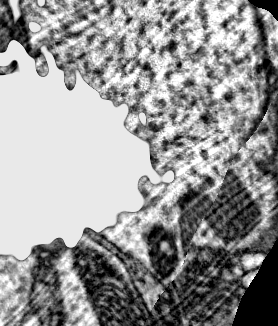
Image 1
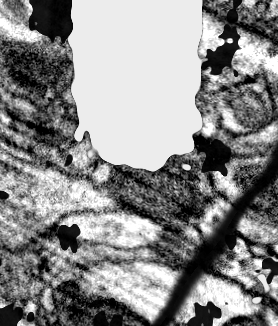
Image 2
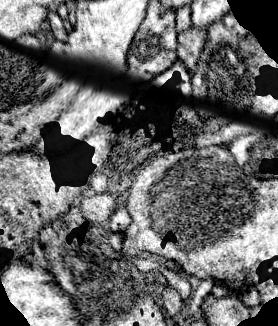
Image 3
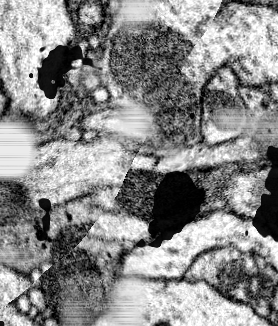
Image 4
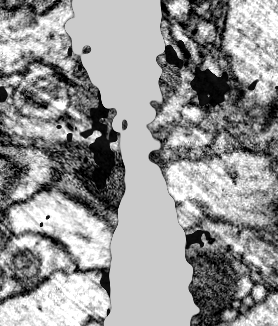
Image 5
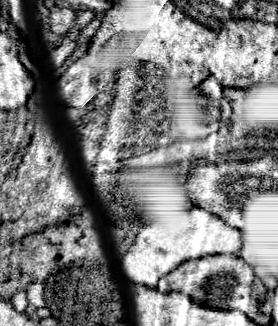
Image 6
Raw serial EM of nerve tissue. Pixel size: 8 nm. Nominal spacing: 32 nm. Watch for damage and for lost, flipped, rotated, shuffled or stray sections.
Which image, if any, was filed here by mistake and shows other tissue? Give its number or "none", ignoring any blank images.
1

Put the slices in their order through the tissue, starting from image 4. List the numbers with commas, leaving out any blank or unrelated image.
4, 5, 6, 3, 2

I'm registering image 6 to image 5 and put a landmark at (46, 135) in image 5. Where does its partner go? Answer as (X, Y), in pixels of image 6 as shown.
(202, 157)

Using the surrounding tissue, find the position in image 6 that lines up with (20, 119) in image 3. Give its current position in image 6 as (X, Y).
(66, 257)

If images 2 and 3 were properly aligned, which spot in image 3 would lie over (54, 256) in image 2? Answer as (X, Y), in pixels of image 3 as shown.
(8, 135)

